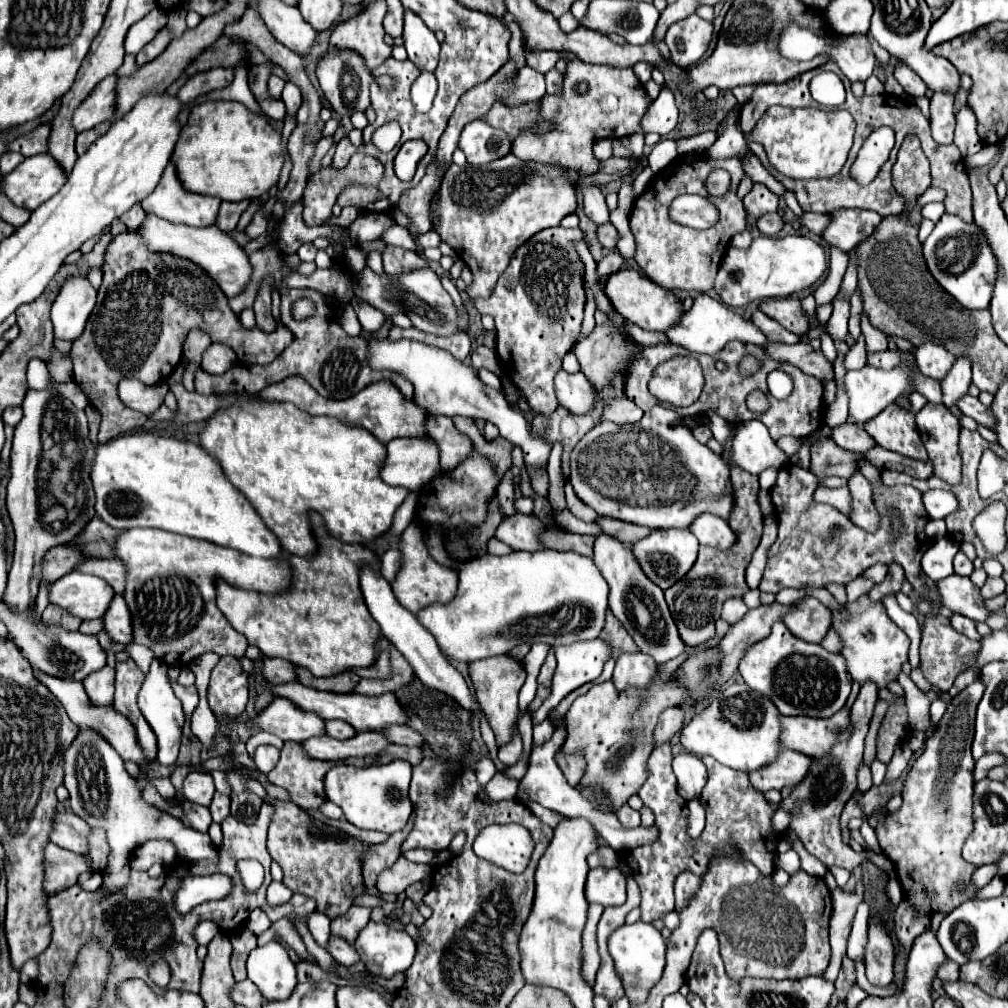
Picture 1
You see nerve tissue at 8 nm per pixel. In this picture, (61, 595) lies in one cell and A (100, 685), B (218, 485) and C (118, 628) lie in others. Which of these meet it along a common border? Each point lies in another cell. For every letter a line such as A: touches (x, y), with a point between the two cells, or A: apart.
A: apart
B: apart
C: touches (107, 606)

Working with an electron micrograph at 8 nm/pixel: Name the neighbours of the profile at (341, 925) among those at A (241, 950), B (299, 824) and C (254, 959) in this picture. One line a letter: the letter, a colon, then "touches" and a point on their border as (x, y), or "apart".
A: apart
B: touches (343, 914)
C: apart

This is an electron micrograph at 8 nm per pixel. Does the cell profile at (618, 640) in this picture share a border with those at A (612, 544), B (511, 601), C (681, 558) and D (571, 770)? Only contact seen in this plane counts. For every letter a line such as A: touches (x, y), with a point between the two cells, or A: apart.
A: touches (624, 628)
B: touches (604, 622)
C: apart
D: apart

